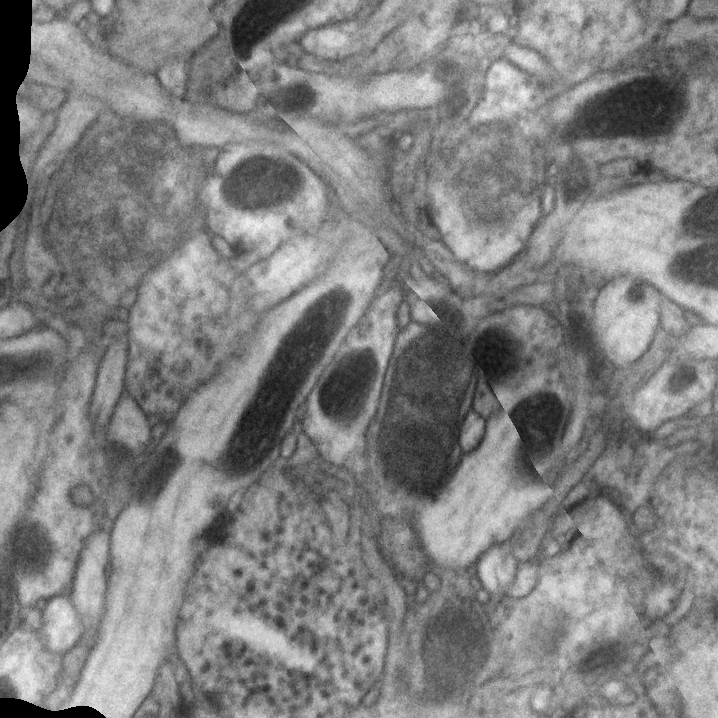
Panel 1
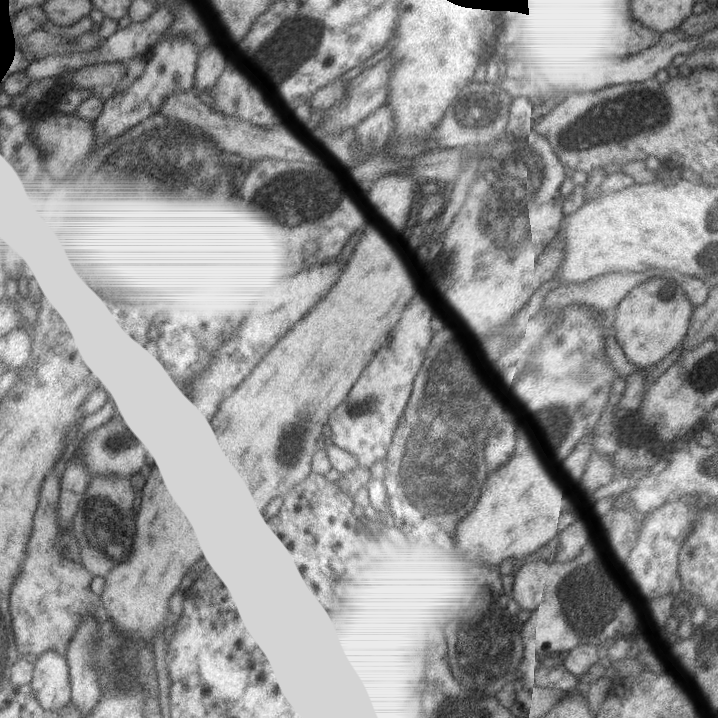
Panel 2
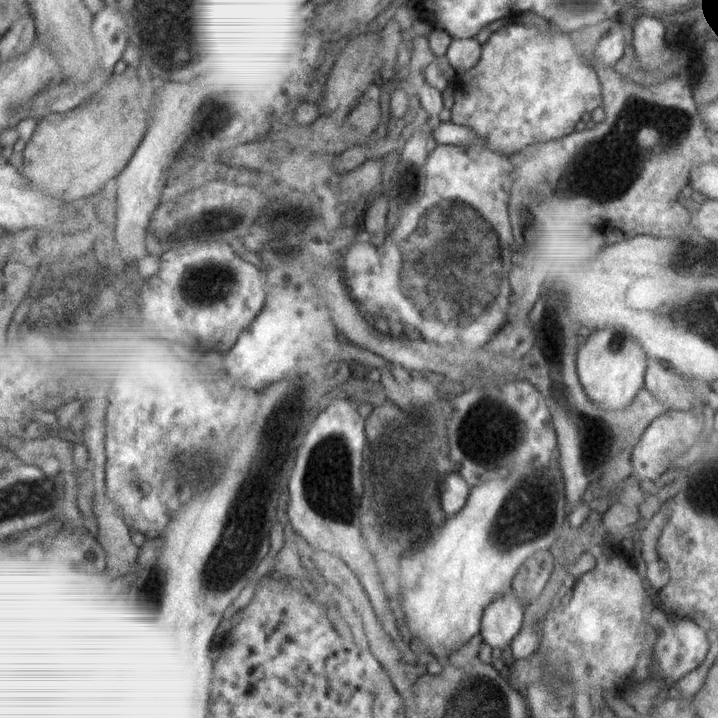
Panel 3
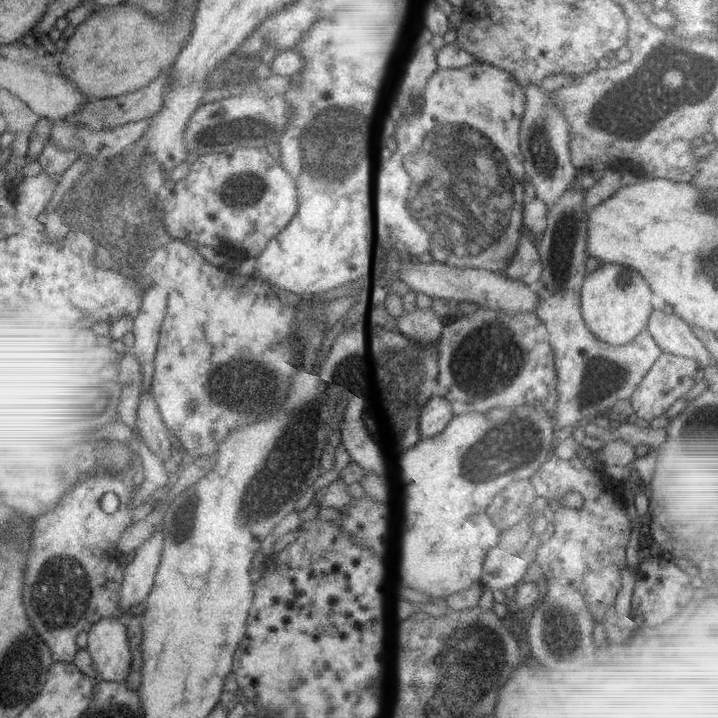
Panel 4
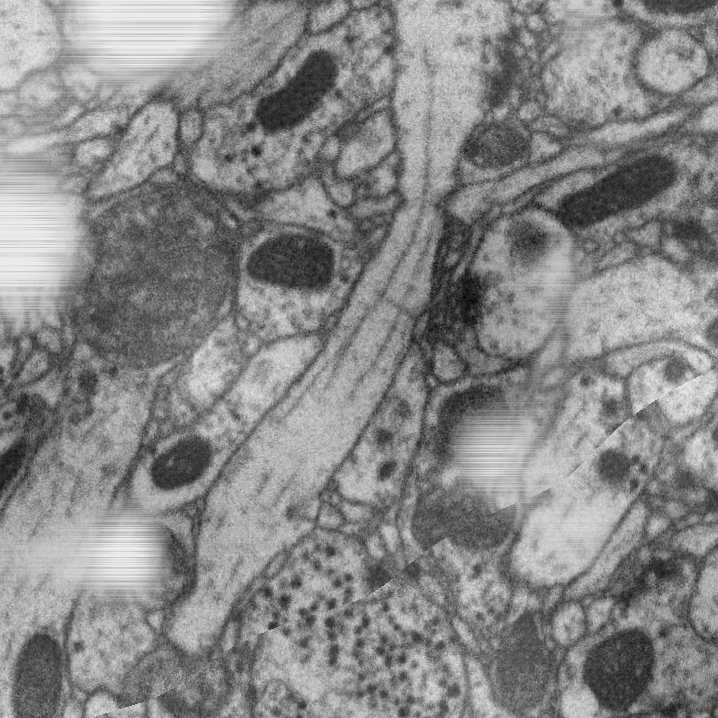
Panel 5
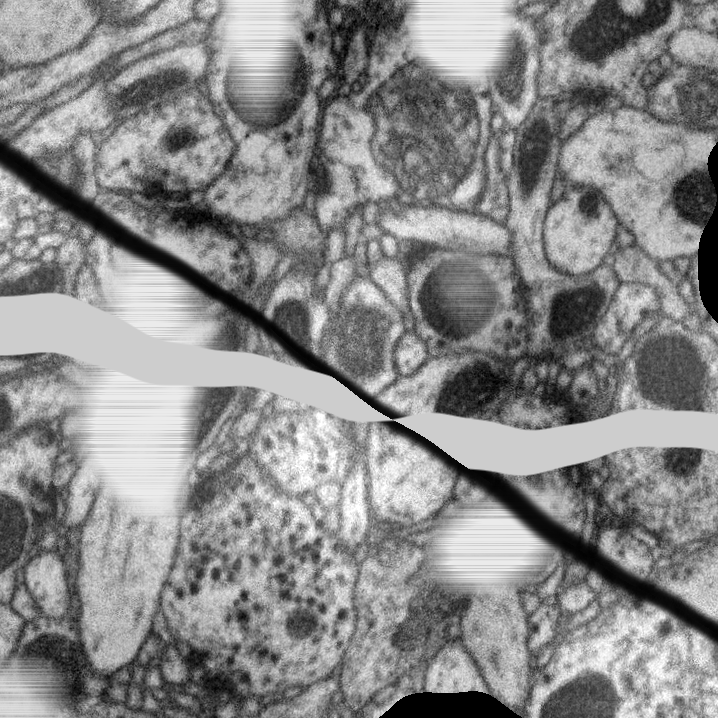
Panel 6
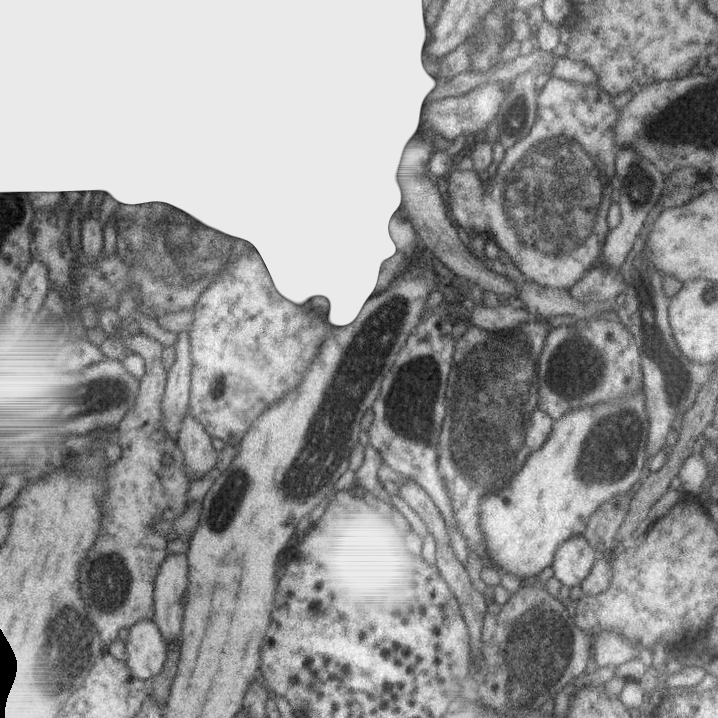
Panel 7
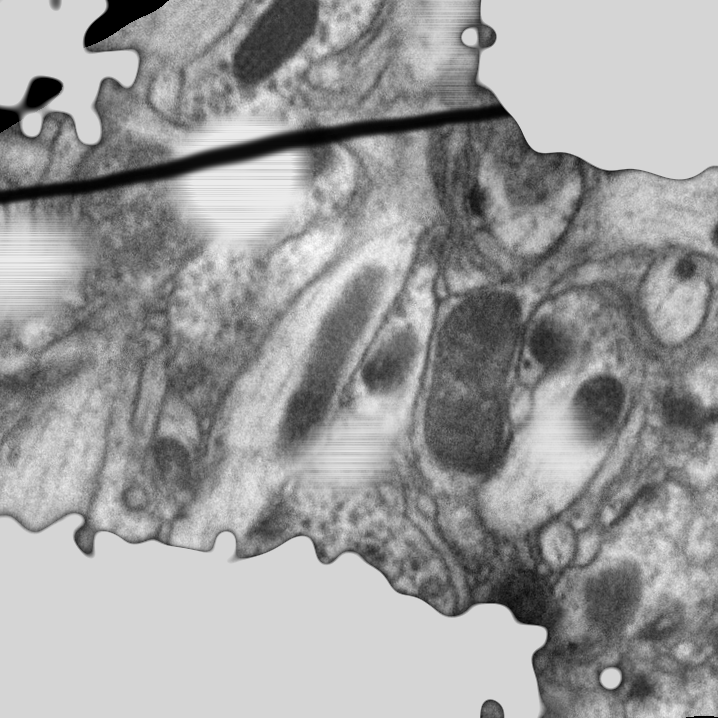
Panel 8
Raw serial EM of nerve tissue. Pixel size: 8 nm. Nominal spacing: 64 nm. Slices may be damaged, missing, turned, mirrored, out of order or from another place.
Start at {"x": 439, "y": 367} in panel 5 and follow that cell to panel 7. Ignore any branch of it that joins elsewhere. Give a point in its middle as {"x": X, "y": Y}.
{"x": 505, "y": 318}

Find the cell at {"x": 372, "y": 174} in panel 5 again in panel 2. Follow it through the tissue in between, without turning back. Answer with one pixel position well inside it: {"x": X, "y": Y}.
{"x": 372, "y": 134}

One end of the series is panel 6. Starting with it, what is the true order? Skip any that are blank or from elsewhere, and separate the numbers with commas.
6, 4, 3, 7, 1, 8, 2, 5

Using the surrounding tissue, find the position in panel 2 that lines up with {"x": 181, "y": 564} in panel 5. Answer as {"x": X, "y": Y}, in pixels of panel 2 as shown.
{"x": 124, "y": 536}

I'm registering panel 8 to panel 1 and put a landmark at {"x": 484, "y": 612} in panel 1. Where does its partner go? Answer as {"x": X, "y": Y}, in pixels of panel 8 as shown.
{"x": 547, "y": 584}

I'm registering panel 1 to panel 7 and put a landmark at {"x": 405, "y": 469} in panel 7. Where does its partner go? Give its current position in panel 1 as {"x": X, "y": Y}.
{"x": 336, "y": 459}

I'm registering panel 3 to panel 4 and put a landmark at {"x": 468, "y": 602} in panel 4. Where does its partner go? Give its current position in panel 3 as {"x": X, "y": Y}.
{"x": 469, "y": 659}

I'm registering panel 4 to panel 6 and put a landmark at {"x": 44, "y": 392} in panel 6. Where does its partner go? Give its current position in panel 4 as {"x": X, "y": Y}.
{"x": 110, "y": 453}

